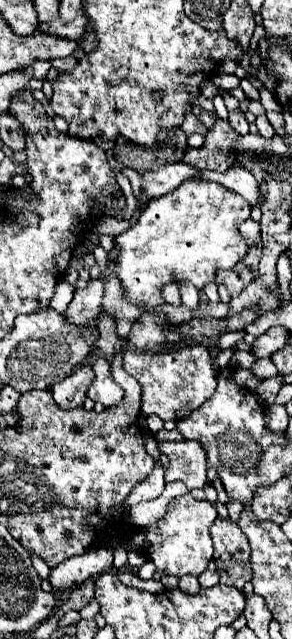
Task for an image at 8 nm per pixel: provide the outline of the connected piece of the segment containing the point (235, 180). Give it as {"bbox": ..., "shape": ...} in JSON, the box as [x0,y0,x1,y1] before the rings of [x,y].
{"bbox":[199,165,263,207],"shape":[[[231,165],[227,171],[223,173],[217,173],[217,171],[201,171],[199,179],[205,179],[205,181],[217,181],[221,183],[223,187],[239,193],[241,197],[245,197],[253,207],[259,205],[259,201],[263,199],[263,193],[261,193],[261,183],[253,177],[251,171],[247,171],[245,167],[241,165]]]}

